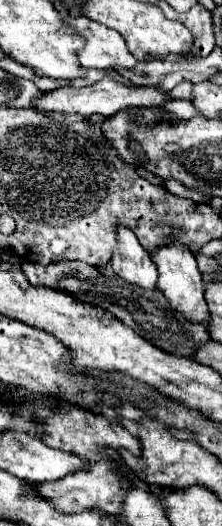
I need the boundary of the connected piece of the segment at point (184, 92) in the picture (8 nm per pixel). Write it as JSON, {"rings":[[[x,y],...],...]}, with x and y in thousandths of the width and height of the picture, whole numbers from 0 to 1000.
{"rings":[[[820,156],[802,160],[775,175],[757,175],[766,186],[829,186],[829,190],[856,190],[865,186],[865,160],[856,156]]]}

